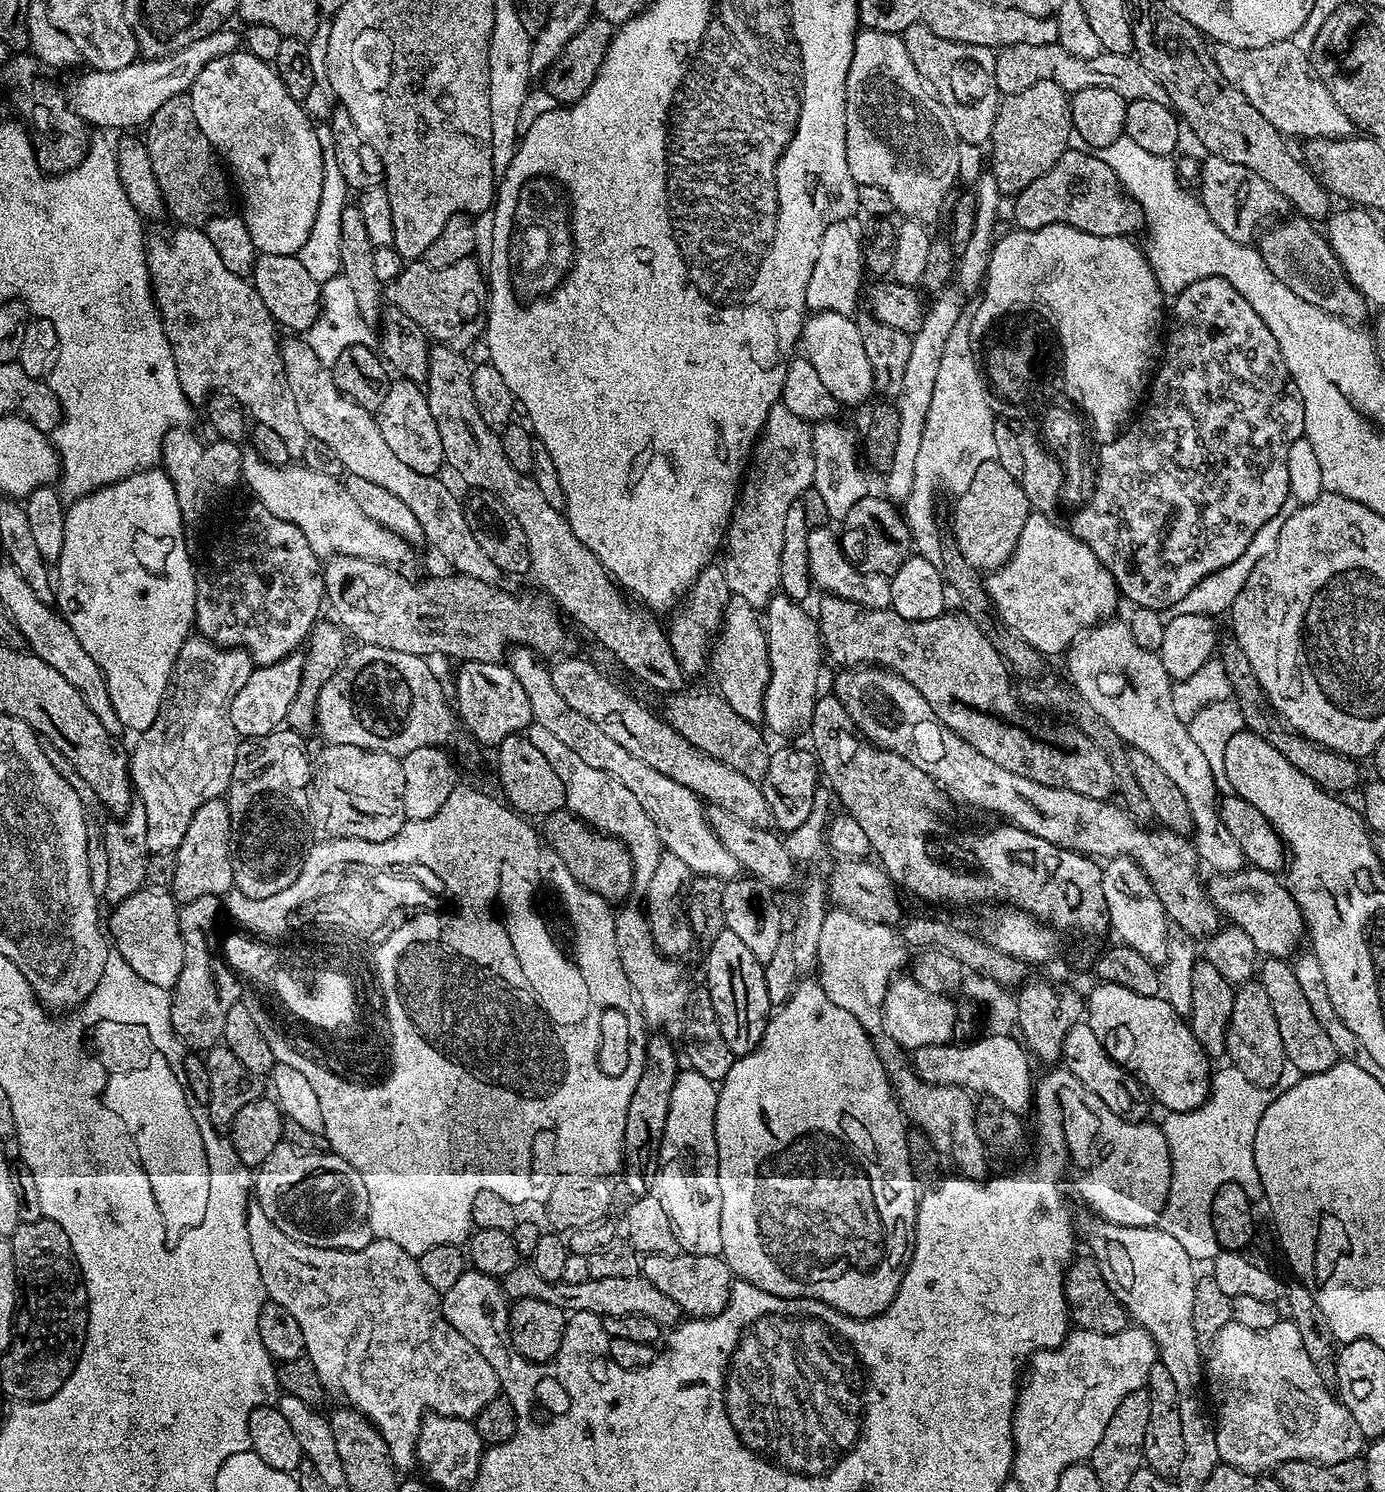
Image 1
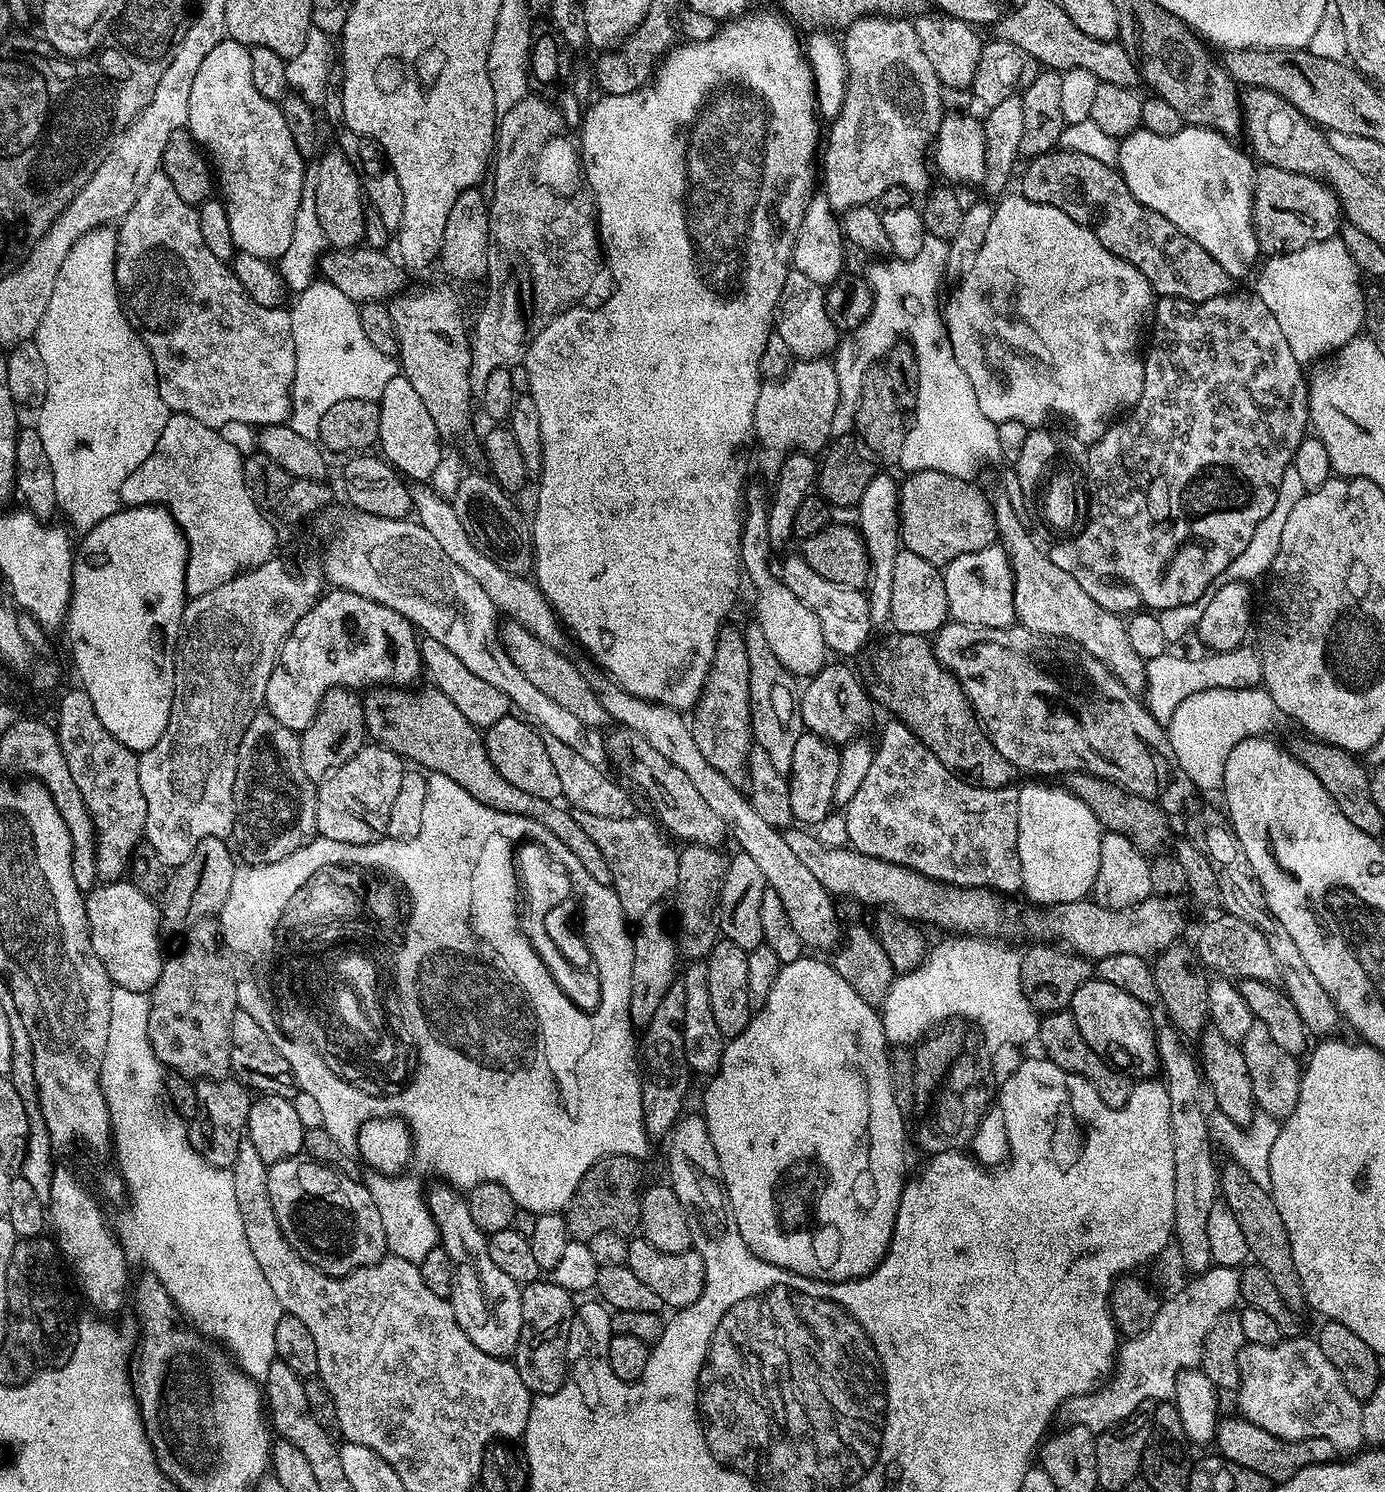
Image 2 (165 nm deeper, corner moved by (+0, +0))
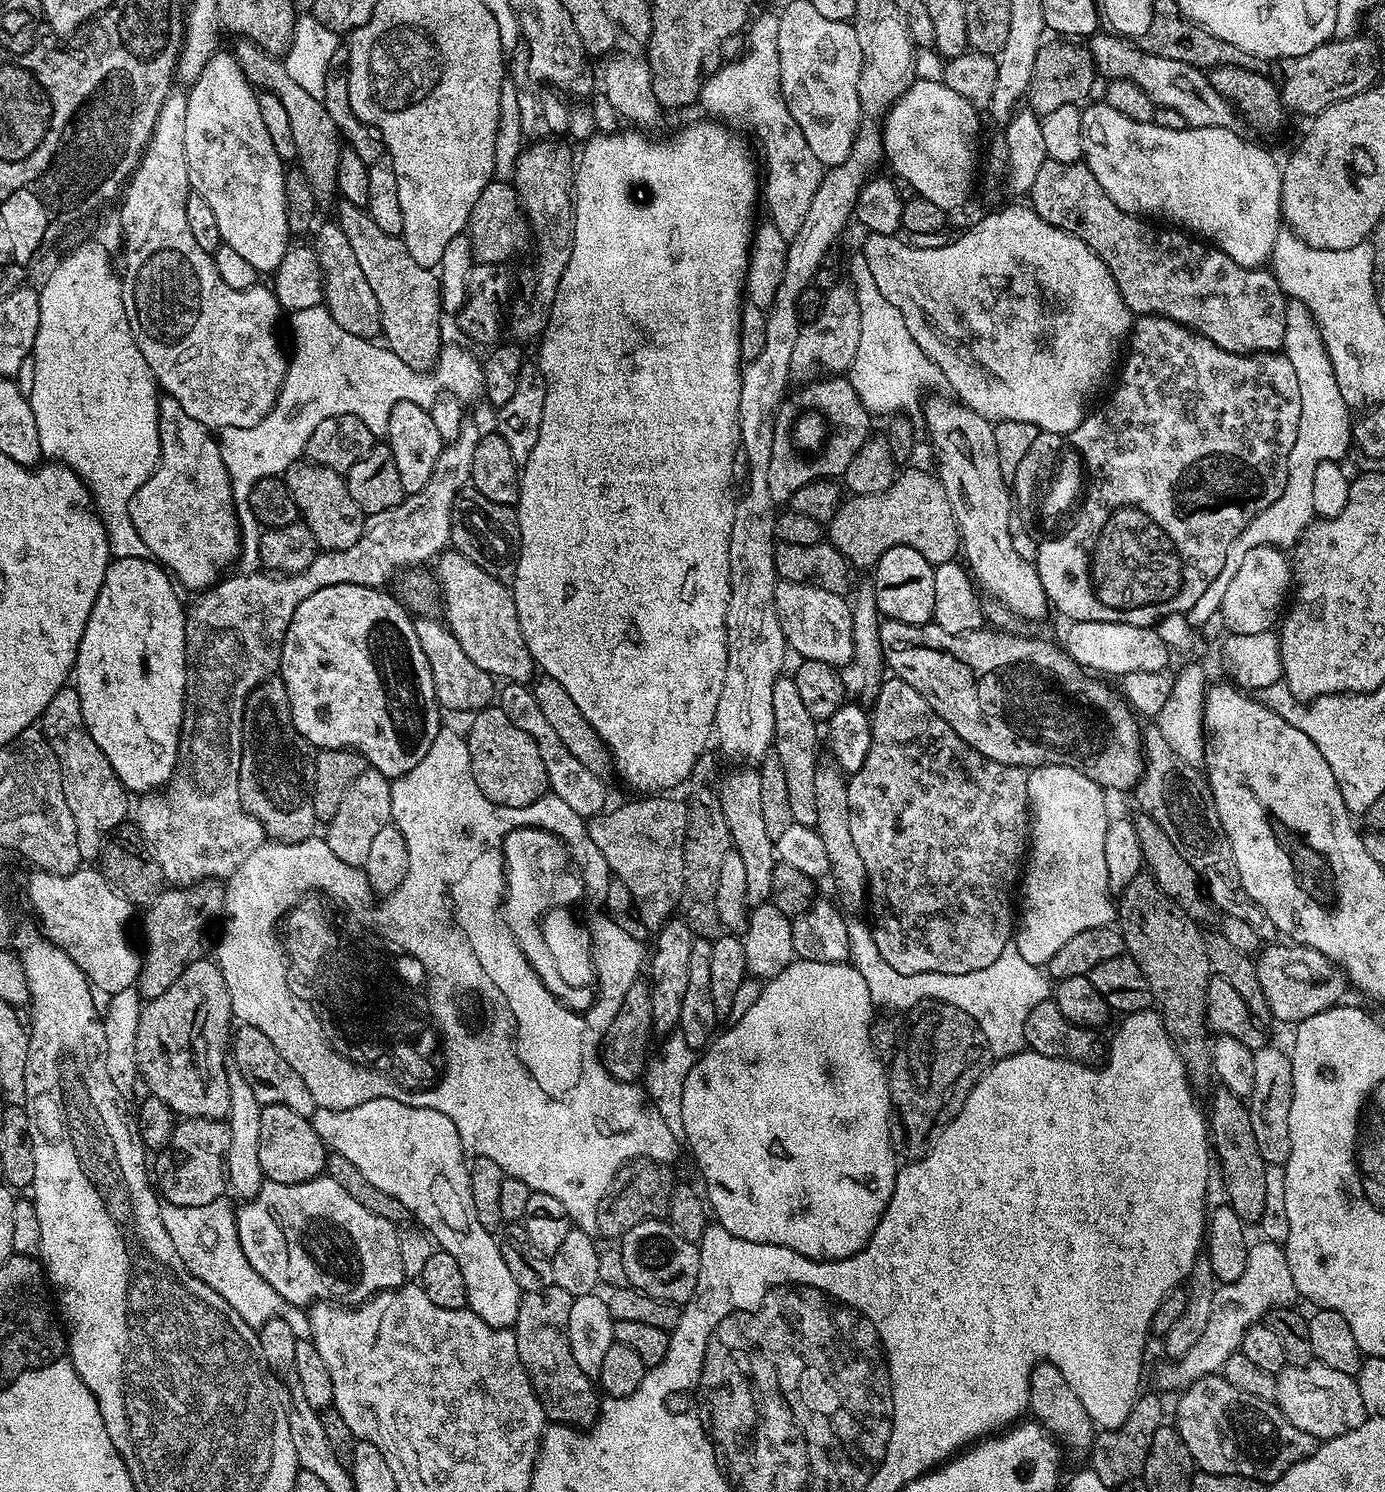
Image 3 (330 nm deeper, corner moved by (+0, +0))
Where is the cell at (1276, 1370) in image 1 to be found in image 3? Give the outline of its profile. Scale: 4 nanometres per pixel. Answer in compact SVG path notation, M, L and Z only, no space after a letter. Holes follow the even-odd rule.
M1313 1362L1311 1364L1298 1364L1285 1367L1284 1371L1276 1376L1276 1399L1274 1401L1280 1409L1280 1415L1289 1424L1298 1426L1306 1434L1314 1434L1317 1441L1333 1440L1335 1436L1341 1436L1354 1431L1369 1419L1366 1406L1362 1402L1362 1394L1356 1385L1356 1376L1342 1374L1342 1370L1330 1370L1330 1366Z

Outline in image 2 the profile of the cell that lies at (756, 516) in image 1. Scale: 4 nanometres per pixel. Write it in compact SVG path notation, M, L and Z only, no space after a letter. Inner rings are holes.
M828 358L815 360L797 359L792 362L787 372L780 379L769 379L761 383L758 390L758 402L754 406L754 433L755 447L760 447L760 468L768 475L775 477L782 462L792 452L806 452L809 454L823 453L833 439L835 406L838 404L838 381L833 361Z

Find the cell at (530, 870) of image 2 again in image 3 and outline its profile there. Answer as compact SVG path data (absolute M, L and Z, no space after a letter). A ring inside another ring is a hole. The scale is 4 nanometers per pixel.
M516 828L504 838L507 843L506 875L510 878L506 892L506 927L515 938L517 946L524 949L524 957L532 964L533 970L540 975L540 981L556 995L556 999L569 1005L573 1012L584 1014L591 1004L593 1007L594 995L589 991L569 988L564 984L560 976L557 976L552 959L549 959L548 951L545 951L542 943L541 925L545 919L544 911L547 910L548 904L553 908L552 910L559 909L560 892L572 892L575 901L579 901L585 895L584 883L579 871L573 867L574 861L571 855L564 854L560 860L561 868L552 868L548 872L548 900L544 897L544 856L540 851L547 844L556 844L557 840L558 837L552 832L529 828ZM528 851L532 851L529 856L524 853Z

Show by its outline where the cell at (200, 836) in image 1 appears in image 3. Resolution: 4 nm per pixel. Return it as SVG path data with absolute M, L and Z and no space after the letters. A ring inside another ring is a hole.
M207 879L197 880L191 886L169 887L155 902L147 905L145 912L148 913L144 916L144 940L148 943L148 953L143 953L138 981L138 991L145 1001L158 998L158 994L166 994L166 990L170 990L170 986L178 982L182 970L205 955L204 939L208 936L208 927L211 926L212 919L215 916L219 917L224 911L224 890L223 883L209 882Z

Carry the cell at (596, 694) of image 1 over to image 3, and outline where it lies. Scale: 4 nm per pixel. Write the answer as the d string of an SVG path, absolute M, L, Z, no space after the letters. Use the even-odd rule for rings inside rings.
M455 550L441 552L435 557L435 564L436 584L444 599L442 616L448 631L458 638L458 646L466 650L466 658L470 658L478 670L486 670L493 678L528 684L533 679L532 672L537 671L536 661L526 646L526 638L522 638L522 626L518 622L511 587L505 581L486 574L482 566L474 566L466 554Z

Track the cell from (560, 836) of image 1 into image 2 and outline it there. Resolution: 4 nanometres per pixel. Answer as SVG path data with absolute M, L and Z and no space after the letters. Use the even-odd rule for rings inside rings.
M589 812L575 813L578 826L586 830L593 842L598 842L598 850L602 850L606 863L610 865L612 888L624 915L632 922L638 922L651 908L663 905L663 900L675 893L678 882L677 845L669 839L665 829L651 815L648 816L633 814L610 818Z

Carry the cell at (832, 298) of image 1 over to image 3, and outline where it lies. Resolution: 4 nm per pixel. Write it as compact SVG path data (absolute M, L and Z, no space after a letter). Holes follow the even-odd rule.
M760 16L751 25L752 33L746 40L746 51L729 59L709 76L700 91L699 103L709 112L709 117L728 126L737 126L745 120L752 127L760 143L762 160L762 200L772 211L771 221L788 241L798 234L804 218L818 190L826 165L818 162L810 142L802 132L794 114L790 112L788 99L784 97L780 81L780 55L778 54L778 28L780 16Z

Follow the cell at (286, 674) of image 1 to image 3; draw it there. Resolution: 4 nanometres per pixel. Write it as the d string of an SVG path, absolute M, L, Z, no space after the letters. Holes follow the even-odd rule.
M339 584L338 586L326 586L322 590L314 590L314 594L310 594L310 598L306 598L298 606L298 610L294 610L294 618L284 635L278 675L284 681L290 698L294 726L298 730L298 734L302 734L302 738L306 738L313 749L350 748L353 752L361 752L369 765L375 771L381 772L383 776L395 778L410 774L410 770L414 770L414 766L418 766L418 762L422 762L422 758L426 758L426 752L430 750L430 746L434 746L434 738L438 738L440 733L442 709L436 700L434 678L430 674L430 662L426 662L422 642L418 642L413 617L408 617L407 610L388 593L388 590L361 584Z

